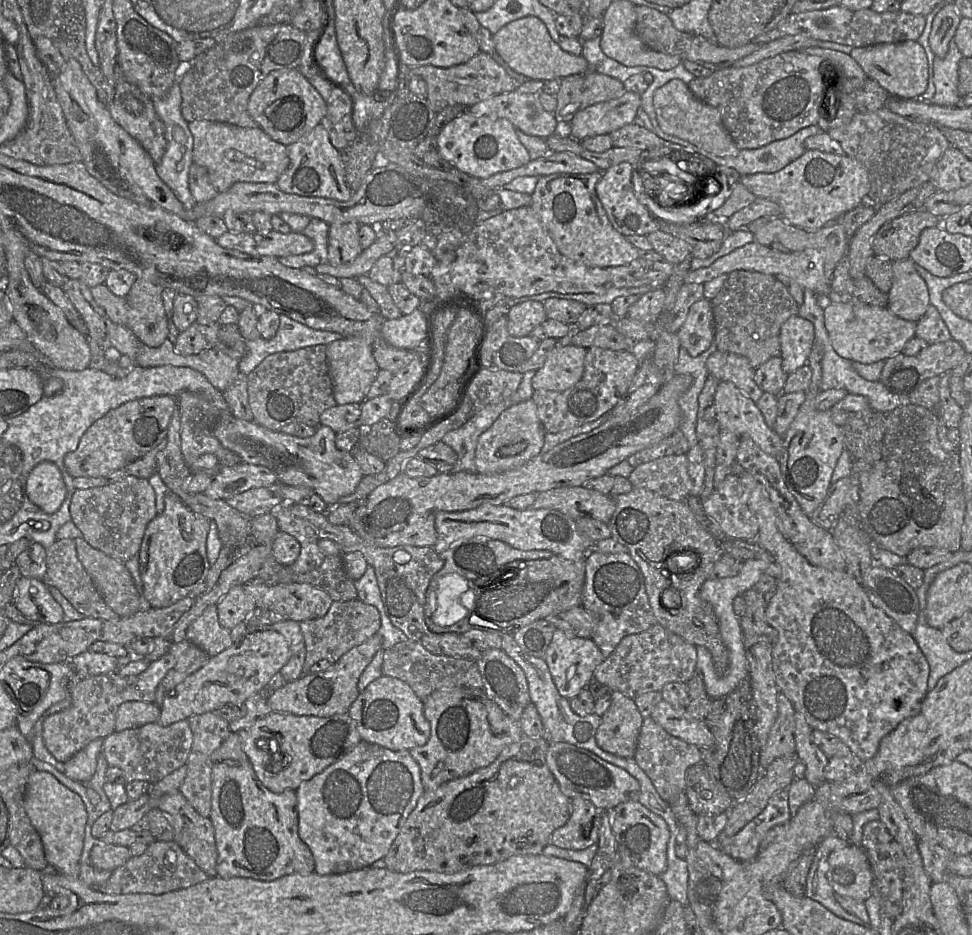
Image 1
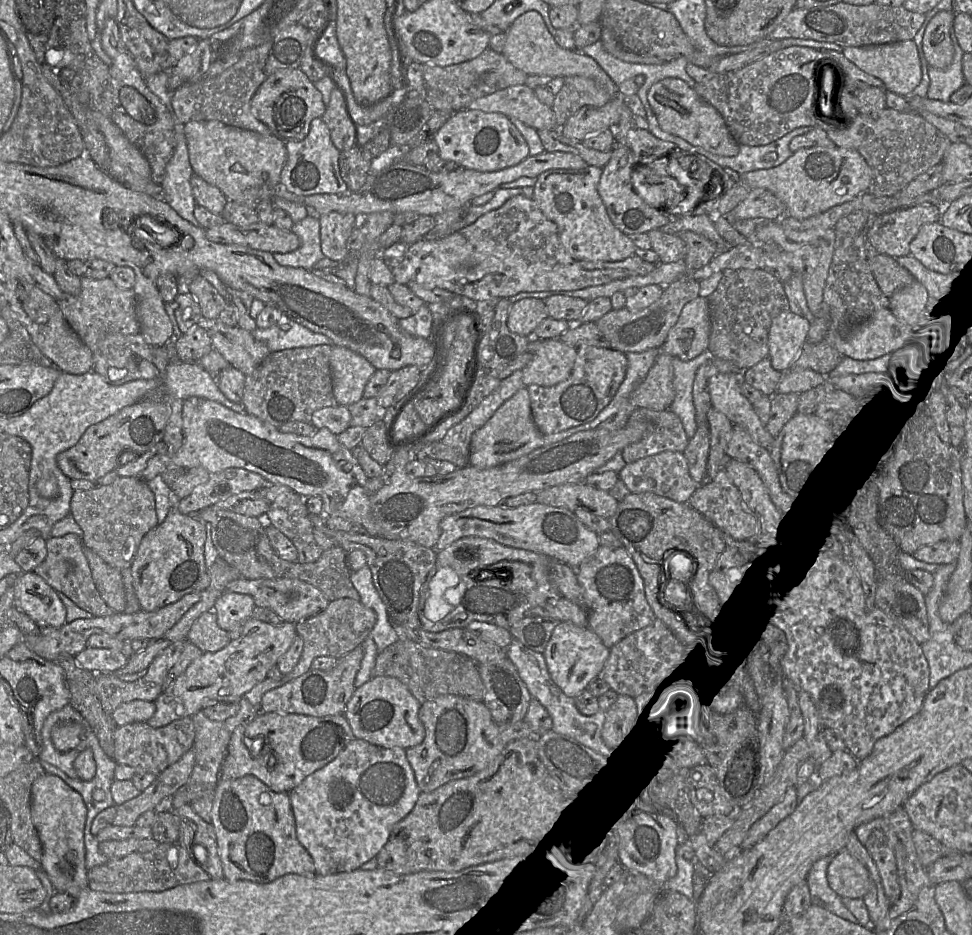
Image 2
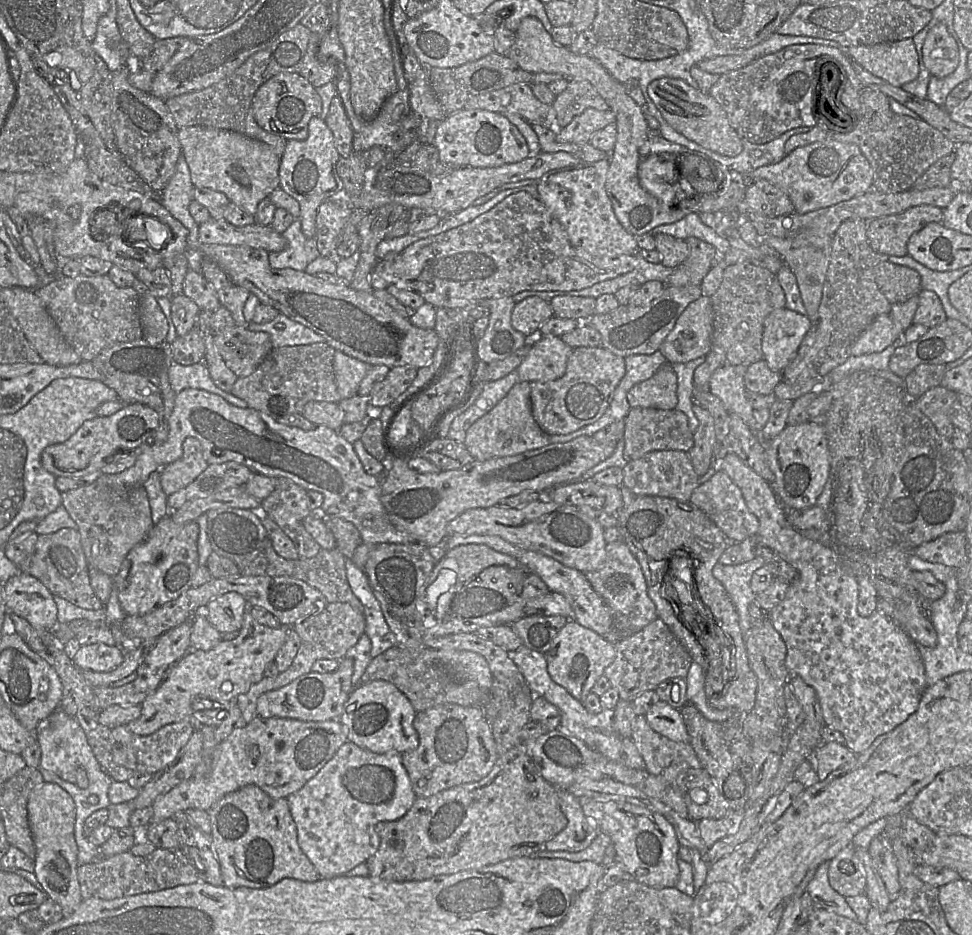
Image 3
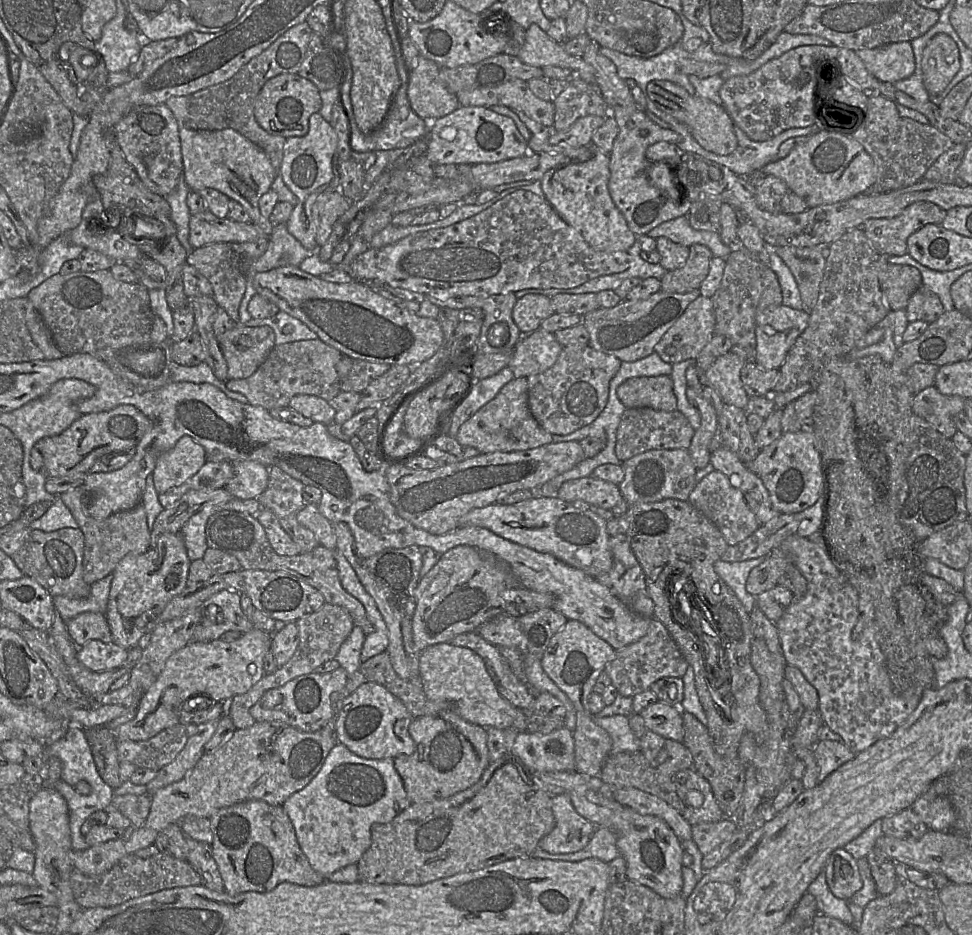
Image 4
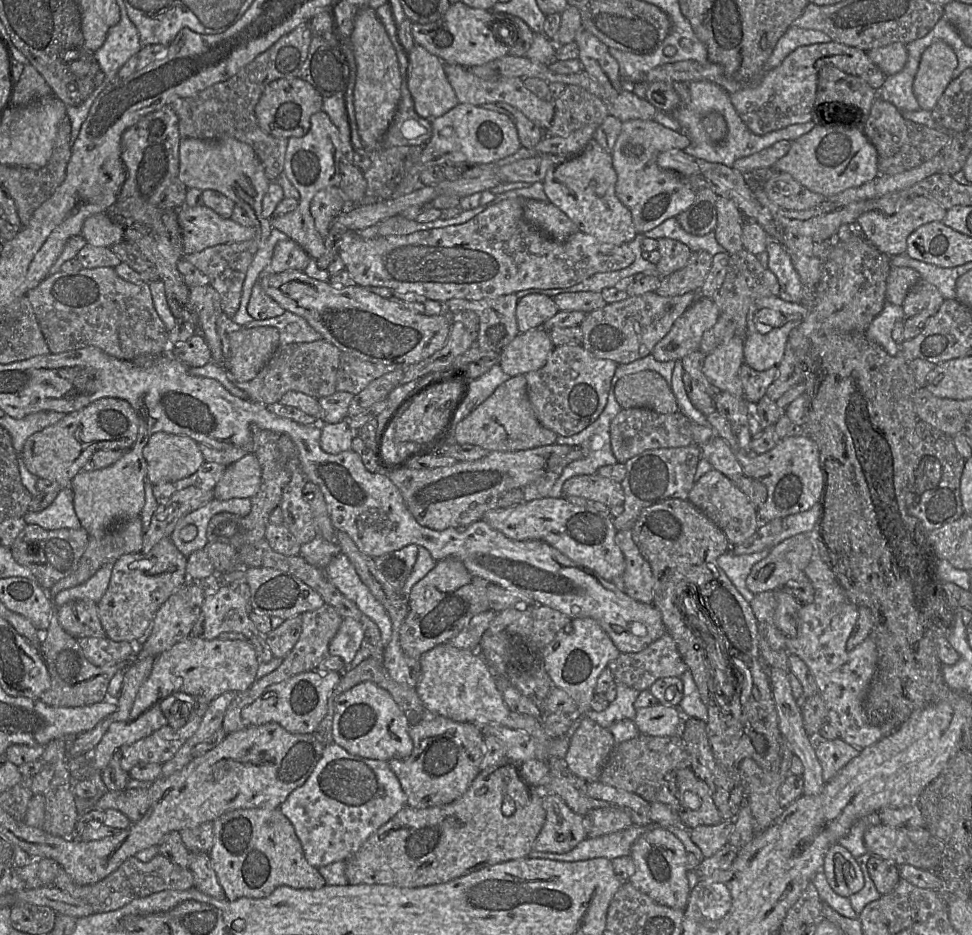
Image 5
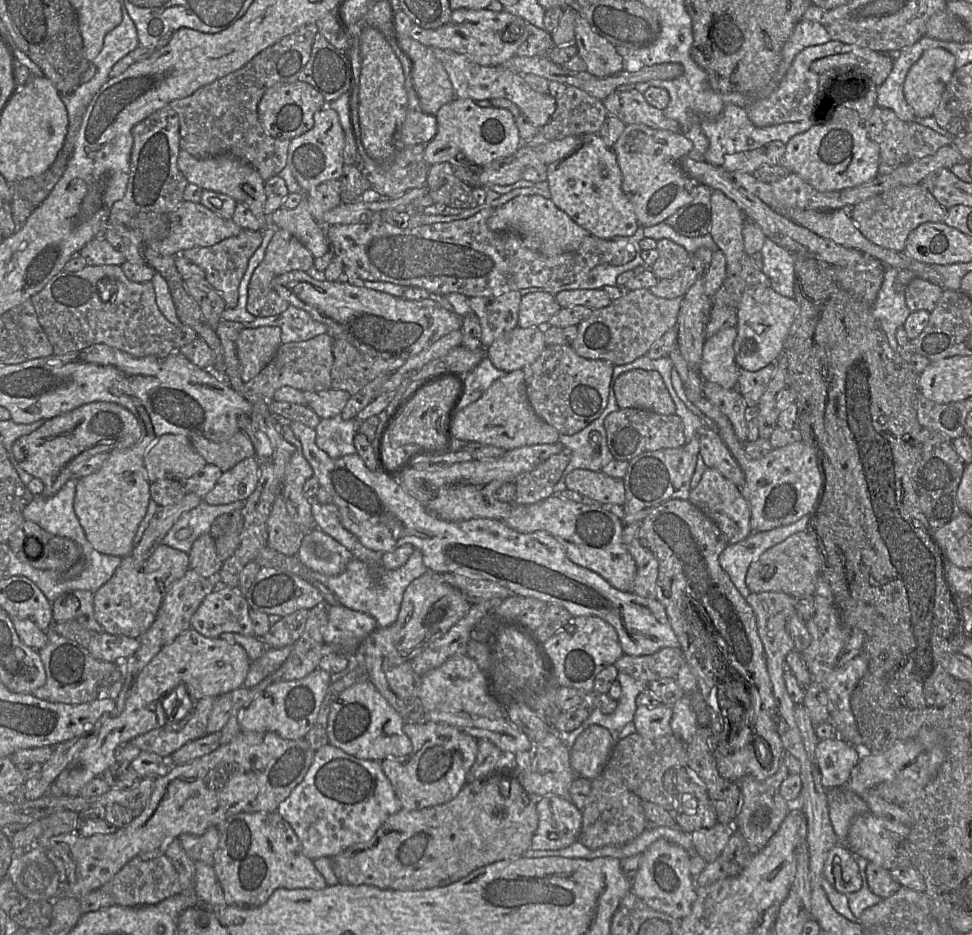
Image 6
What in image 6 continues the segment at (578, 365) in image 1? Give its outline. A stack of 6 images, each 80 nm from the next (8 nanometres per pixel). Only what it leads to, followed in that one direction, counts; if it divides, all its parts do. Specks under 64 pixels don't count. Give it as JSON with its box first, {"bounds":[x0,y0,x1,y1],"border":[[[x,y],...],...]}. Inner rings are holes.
{"bounds":[485,327,545,373],"border":[[[515,327],[485,349],[493,365],[507,373],[533,363],[545,349],[543,328]]]}

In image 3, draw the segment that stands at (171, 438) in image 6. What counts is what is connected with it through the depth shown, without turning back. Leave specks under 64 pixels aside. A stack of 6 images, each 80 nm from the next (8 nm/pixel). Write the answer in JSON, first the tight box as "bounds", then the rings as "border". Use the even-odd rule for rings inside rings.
{"bounds":[159,438,209,496],"border":[[[185,438],[182,450],[181,458],[159,471],[161,488],[167,496],[186,487],[209,465],[203,457],[202,446],[197,439]]]}

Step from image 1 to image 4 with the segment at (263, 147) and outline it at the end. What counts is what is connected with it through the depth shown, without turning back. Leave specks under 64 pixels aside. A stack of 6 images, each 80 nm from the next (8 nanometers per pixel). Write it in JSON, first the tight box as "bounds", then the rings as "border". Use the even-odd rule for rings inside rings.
{"bounds":[179,129,278,262],"border":[[[180,129],[179,138],[183,163],[183,178],[190,190],[198,192],[202,189],[212,188],[222,192],[231,200],[241,204],[248,212],[251,222],[262,230],[263,236],[254,242],[230,243],[237,244],[237,252],[245,262],[256,260],[266,251],[274,226],[270,219],[264,218],[261,215],[259,200],[263,194],[271,189],[271,185],[278,175],[278,170],[272,166],[269,157],[260,147],[232,129],[220,131]]]}

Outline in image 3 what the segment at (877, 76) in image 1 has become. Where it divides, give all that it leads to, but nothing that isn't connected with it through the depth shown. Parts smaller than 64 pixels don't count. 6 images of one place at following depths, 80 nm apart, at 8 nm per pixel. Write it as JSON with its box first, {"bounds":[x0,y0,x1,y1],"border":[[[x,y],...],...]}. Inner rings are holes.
{"bounds":[844,38,919,87],"border":[[[911,38],[844,50],[853,63],[896,87],[913,81],[919,74],[918,54]]]}

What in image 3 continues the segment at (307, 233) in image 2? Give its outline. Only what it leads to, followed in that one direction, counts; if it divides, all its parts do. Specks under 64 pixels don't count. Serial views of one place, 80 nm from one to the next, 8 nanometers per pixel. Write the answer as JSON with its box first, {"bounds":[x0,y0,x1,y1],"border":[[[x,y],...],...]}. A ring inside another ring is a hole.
{"bounds":[268,219,320,271],"border":[[[294,219],[282,236],[287,240],[286,248],[279,252],[268,252],[272,268],[304,271],[310,262],[320,256],[316,237],[308,238],[303,234],[300,219]]]}

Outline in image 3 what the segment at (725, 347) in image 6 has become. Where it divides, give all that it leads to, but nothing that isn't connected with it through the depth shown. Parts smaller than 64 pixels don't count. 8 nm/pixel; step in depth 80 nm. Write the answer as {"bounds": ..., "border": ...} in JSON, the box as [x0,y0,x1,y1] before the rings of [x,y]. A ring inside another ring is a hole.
{"bounds":[710,363,755,430],"border":[[[726,363],[718,368],[710,378],[710,391],[717,396],[729,413],[740,416],[755,430],[753,408],[746,397],[744,375],[746,367]]]}

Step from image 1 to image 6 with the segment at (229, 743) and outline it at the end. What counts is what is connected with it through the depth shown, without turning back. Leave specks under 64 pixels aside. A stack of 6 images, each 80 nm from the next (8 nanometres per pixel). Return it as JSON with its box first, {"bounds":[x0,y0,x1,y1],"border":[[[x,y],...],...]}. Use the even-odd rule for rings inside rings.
{"bounds":[213,811,324,907],"border":[[[277,811],[238,813],[218,825],[219,843],[215,851],[213,868],[222,887],[227,905],[258,907],[264,904],[279,888],[285,889],[324,889],[324,877],[308,858],[291,825]]]}

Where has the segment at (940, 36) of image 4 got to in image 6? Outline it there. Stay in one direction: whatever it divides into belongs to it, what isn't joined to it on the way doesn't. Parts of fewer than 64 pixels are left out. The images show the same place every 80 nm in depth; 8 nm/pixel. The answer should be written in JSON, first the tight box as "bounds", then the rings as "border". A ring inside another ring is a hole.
{"bounds":[904,48,955,117],"border":[[[943,48],[925,51],[910,68],[904,96],[915,117],[933,115],[942,93],[955,71],[955,56]]]}

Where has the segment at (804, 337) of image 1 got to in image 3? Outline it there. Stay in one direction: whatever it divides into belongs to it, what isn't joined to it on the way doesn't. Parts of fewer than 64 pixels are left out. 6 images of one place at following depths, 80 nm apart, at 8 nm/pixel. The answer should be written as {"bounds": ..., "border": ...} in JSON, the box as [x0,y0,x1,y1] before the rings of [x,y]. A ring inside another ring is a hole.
{"bounds":[763,308,812,372],"border":[[[788,308],[772,311],[764,320],[763,359],[772,371],[782,372],[796,356],[800,344],[812,327],[807,315]]]}

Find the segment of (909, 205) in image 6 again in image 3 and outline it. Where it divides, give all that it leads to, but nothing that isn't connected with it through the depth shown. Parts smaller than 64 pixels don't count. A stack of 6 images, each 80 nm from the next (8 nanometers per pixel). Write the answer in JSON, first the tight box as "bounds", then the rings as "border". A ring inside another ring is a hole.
{"bounds":[867,205,943,256],"border":[[[919,205],[900,214],[870,220],[867,223],[867,240],[881,255],[906,256],[910,237],[929,223],[942,223],[943,210]]]}

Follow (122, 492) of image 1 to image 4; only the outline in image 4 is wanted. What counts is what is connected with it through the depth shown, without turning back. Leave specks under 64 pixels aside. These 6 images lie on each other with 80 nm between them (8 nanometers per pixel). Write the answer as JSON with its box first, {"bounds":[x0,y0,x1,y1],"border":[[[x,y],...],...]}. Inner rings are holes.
{"bounds":[58,486,151,585],"border":[[[83,486],[58,497],[69,509],[84,535],[83,580],[88,585],[111,574],[127,554],[142,554],[151,547],[151,534],[142,503],[130,510],[116,512],[105,519],[95,519],[88,512],[91,496]]]}

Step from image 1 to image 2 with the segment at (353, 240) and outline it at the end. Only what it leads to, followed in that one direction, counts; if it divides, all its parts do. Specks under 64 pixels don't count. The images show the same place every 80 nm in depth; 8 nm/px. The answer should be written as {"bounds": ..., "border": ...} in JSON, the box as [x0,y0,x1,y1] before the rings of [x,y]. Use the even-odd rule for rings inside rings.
{"bounds":[319,212,361,263],"border":[[[330,212],[319,216],[321,250],[325,257],[338,263],[349,256],[347,240],[361,218],[352,213]]]}

